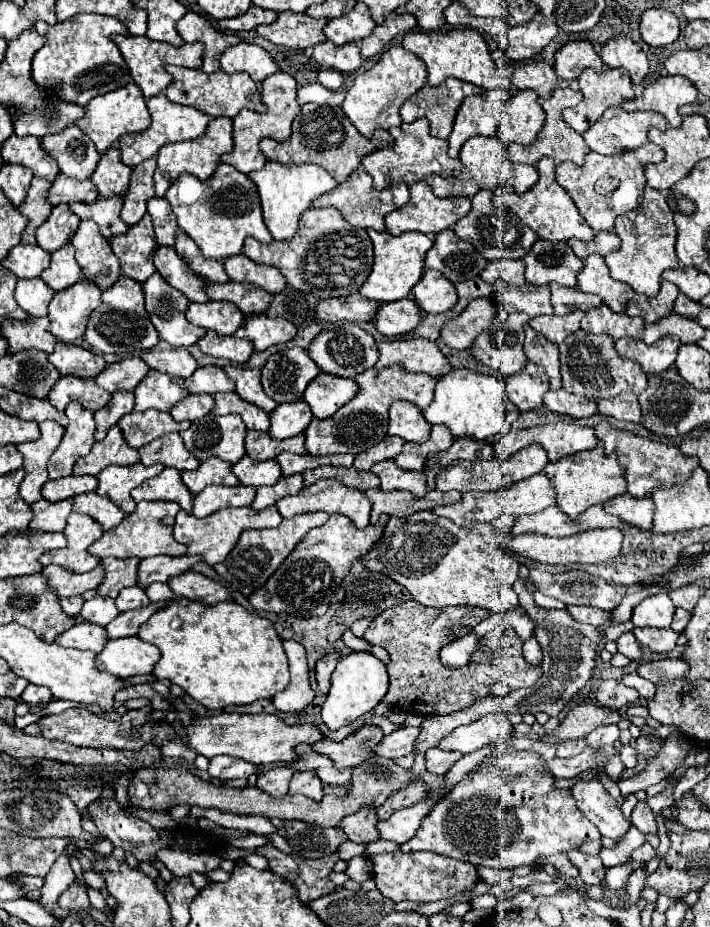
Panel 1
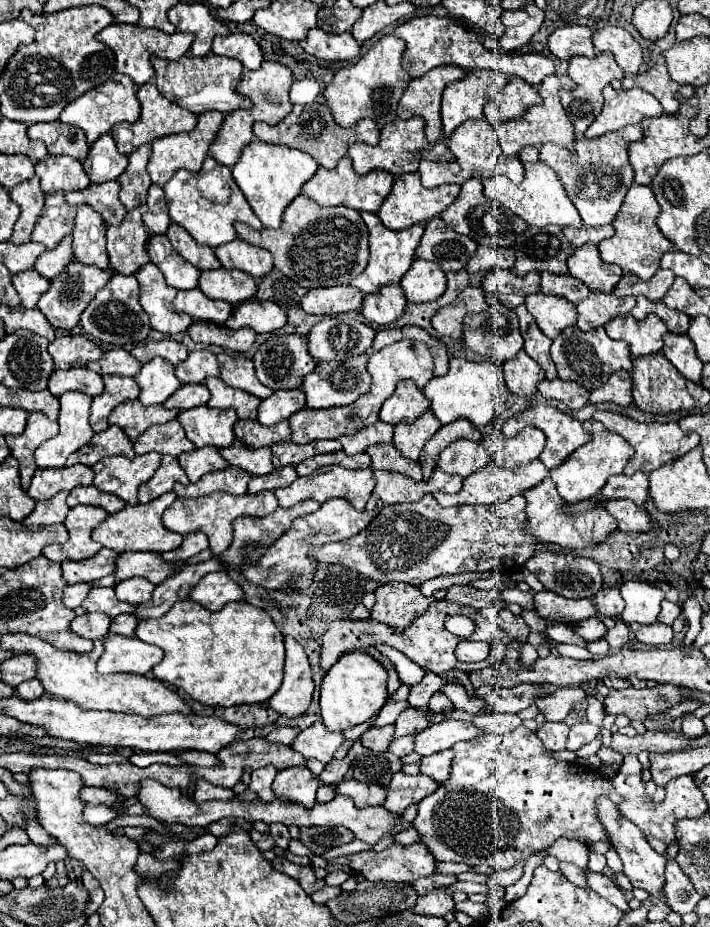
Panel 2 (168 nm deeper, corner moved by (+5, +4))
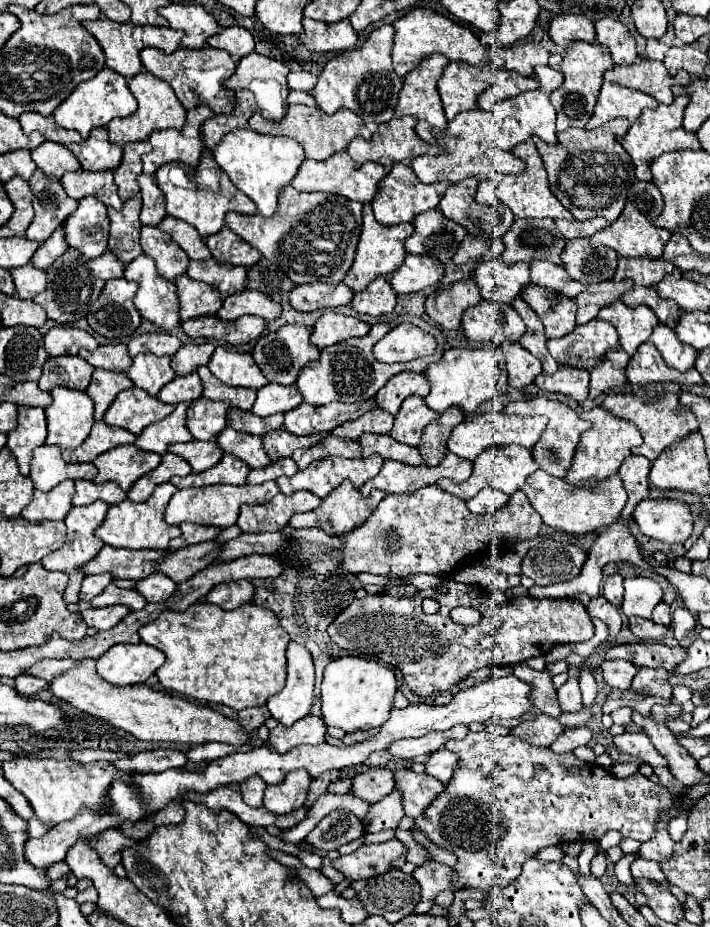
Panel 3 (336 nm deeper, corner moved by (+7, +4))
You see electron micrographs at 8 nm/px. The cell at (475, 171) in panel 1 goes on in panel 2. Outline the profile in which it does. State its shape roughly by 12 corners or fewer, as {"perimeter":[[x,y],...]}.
{"perimeter":[[469,120],[447,140],[455,162],[421,162],[425,188],[523,180],[519,158],[503,156],[495,128]]}

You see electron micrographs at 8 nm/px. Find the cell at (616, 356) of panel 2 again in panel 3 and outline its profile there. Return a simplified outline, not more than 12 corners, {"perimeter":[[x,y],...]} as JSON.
{"perimeter":[[595,318],[547,340],[557,364],[591,370],[619,348],[617,330]]}

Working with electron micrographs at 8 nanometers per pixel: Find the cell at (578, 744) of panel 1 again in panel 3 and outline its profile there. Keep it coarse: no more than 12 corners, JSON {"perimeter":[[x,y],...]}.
{"perimeter":[[539,714],[511,728],[535,746],[551,746],[563,726]]}

